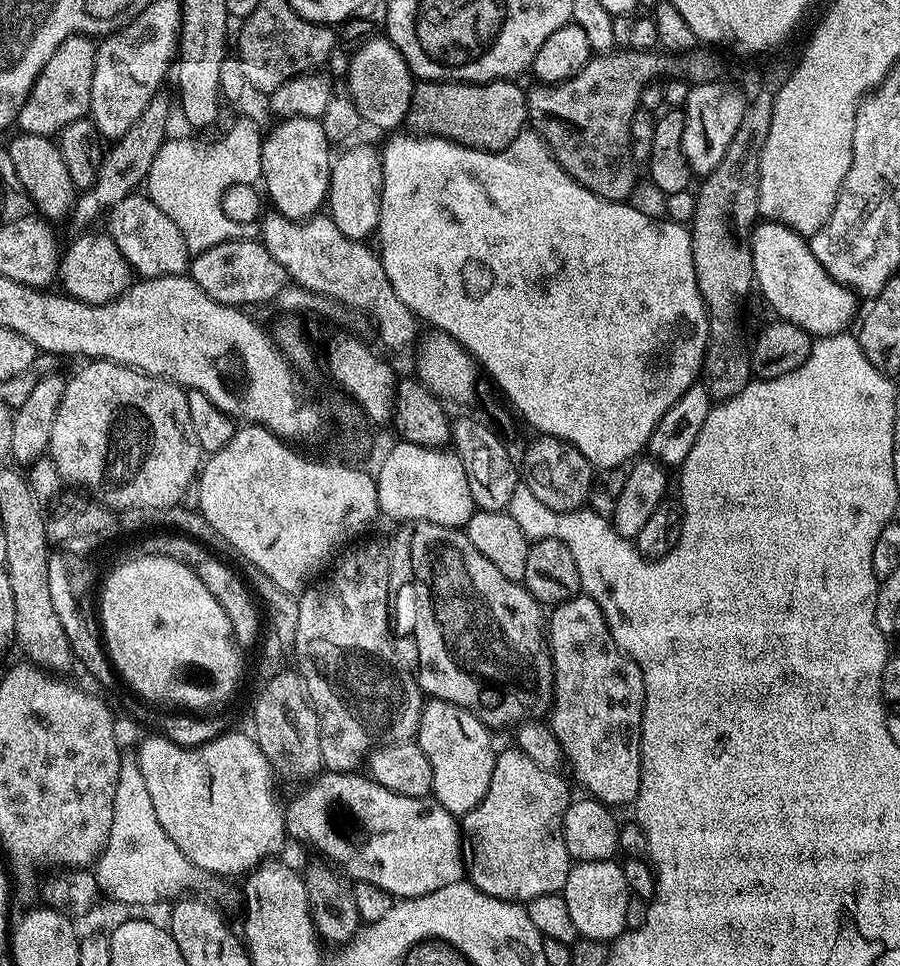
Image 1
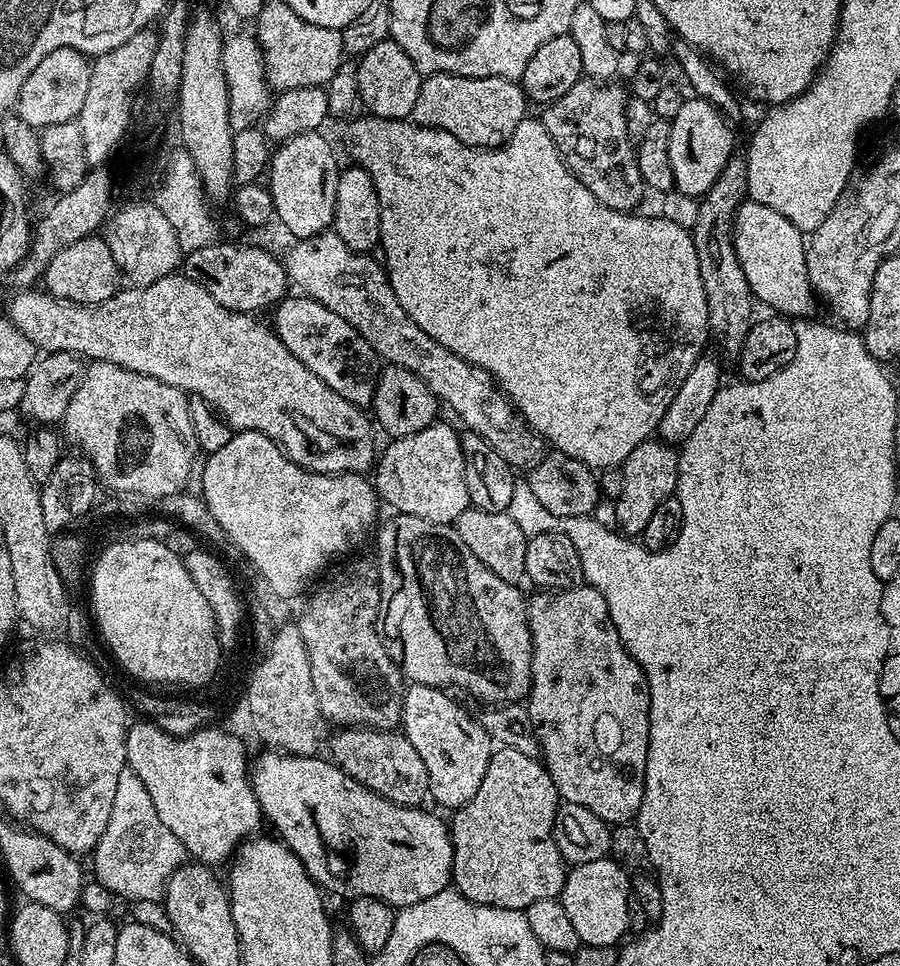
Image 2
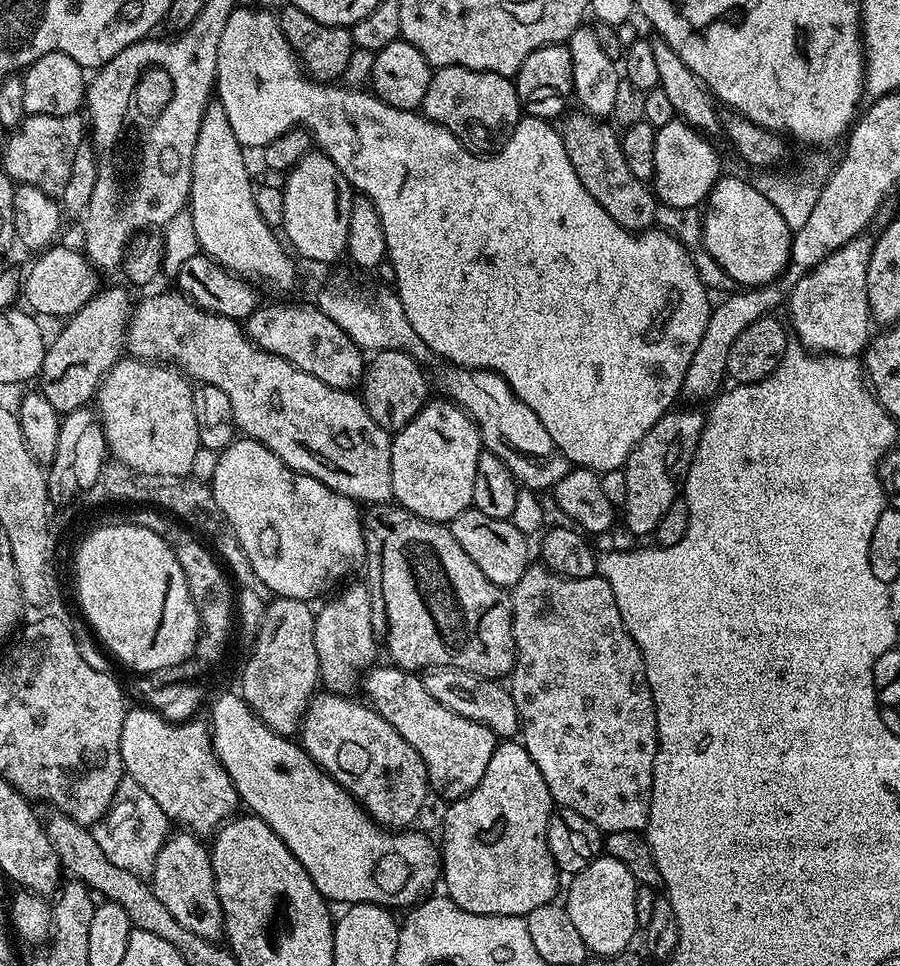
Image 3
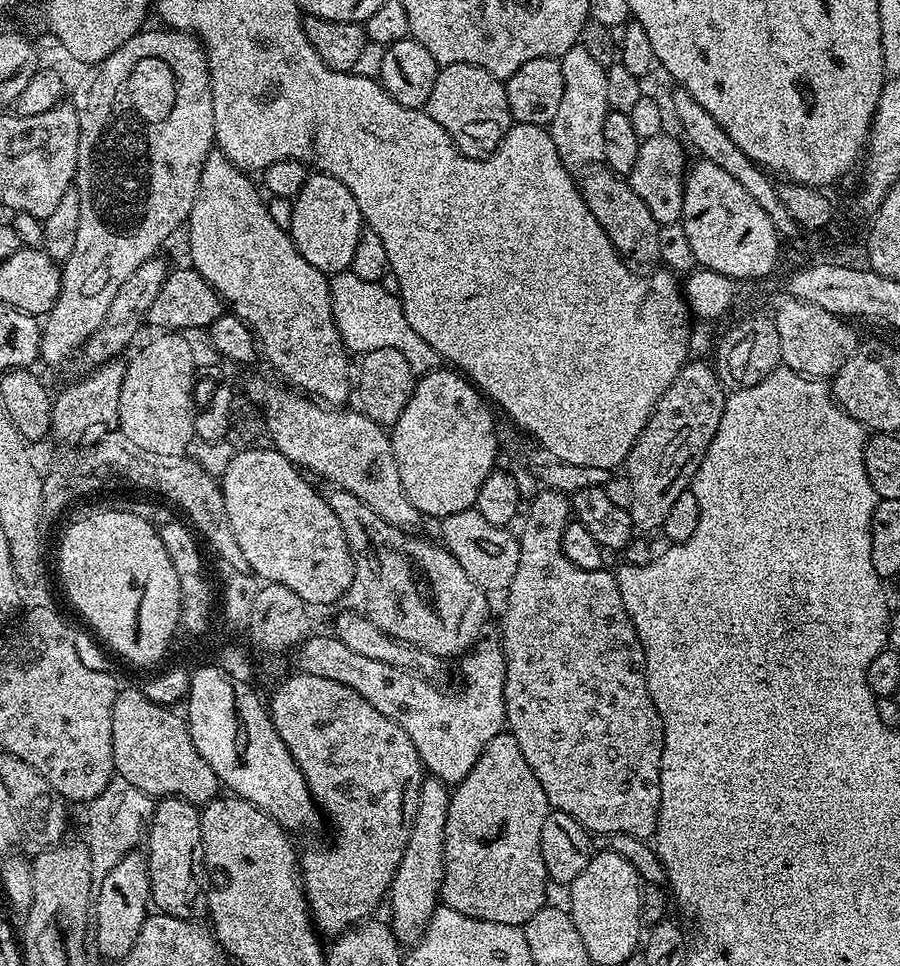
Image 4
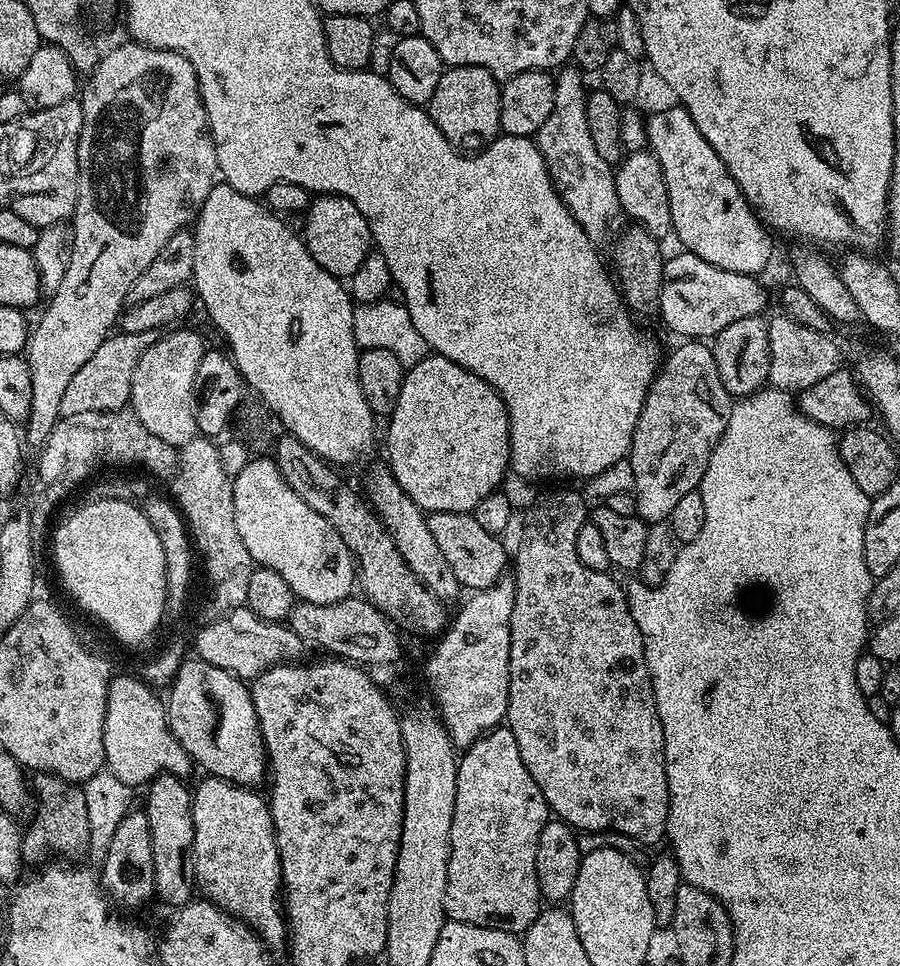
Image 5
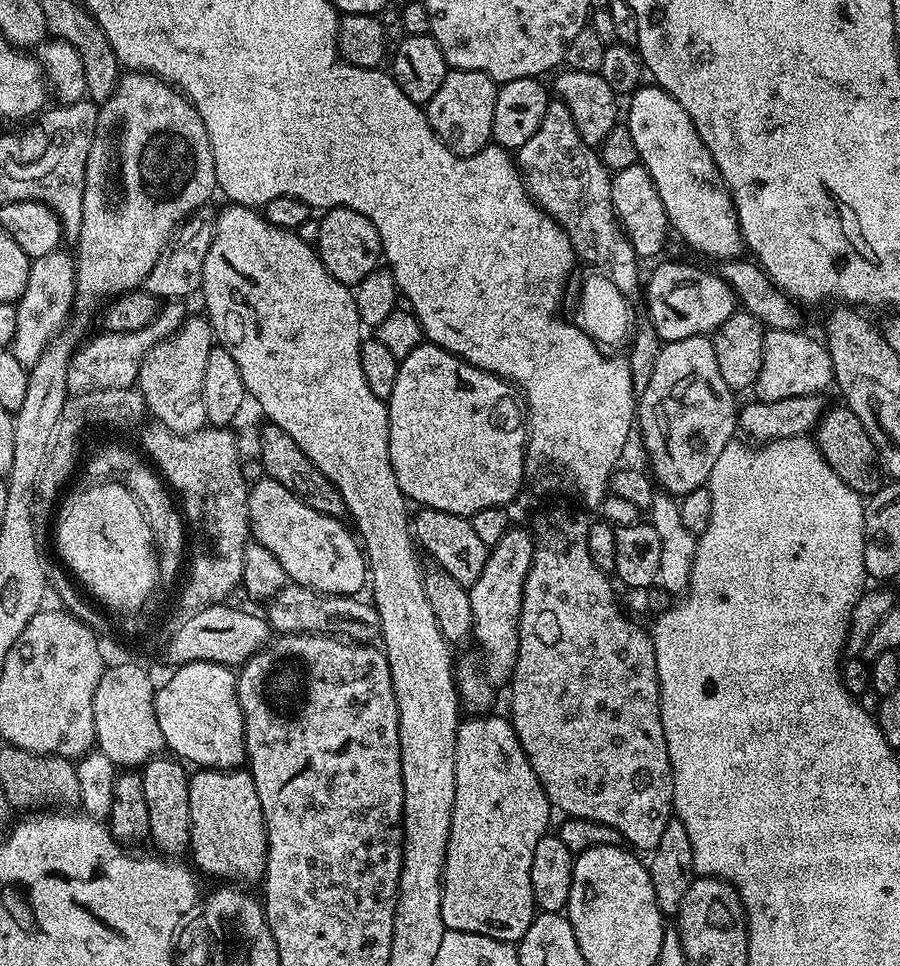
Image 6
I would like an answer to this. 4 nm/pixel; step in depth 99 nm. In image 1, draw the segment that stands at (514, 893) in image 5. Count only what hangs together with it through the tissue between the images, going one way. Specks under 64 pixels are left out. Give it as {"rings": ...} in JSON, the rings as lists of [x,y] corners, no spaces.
{"rings":[[[514,746],[501,751],[494,762],[494,774],[490,778],[490,790],[486,798],[462,817],[462,836],[466,841],[466,852],[470,859],[466,872],[472,885],[482,894],[490,894],[499,900],[527,902],[542,894],[563,893],[566,878],[574,863],[566,850],[562,838],[562,818],[570,803],[569,781],[560,777],[559,771],[542,770],[535,762],[530,762]]]}

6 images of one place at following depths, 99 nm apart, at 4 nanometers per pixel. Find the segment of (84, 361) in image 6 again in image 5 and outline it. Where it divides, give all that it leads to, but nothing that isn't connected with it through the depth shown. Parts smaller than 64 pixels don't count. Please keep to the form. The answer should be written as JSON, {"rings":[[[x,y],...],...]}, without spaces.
{"rings":[[[117,331],[109,335],[108,339],[94,350],[90,362],[74,374],[70,386],[66,386],[66,394],[62,394],[61,416],[74,416],[87,412],[106,412],[119,410],[129,403],[132,395],[132,371],[138,366],[138,358],[150,350],[150,346],[158,339],[155,332],[143,332],[142,334],[130,334]]]}

